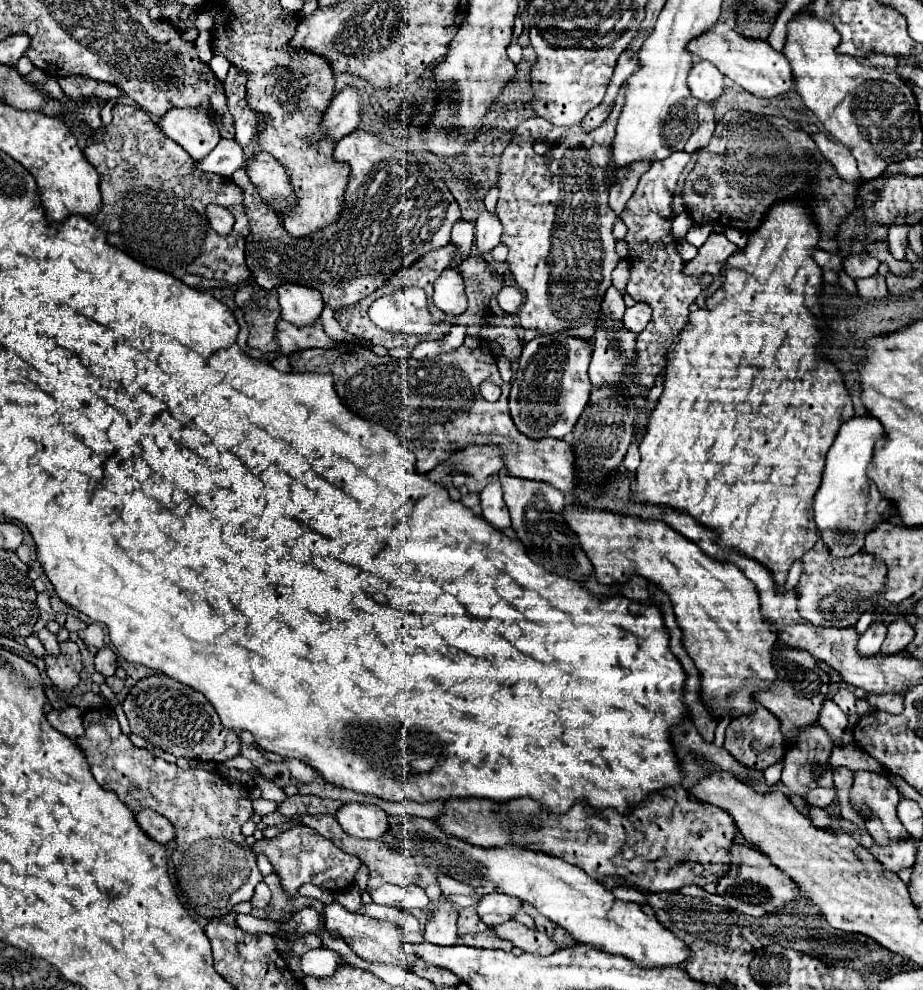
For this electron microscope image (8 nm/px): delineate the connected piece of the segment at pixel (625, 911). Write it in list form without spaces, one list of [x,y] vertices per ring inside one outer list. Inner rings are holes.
[[[392,817],[390,831],[398,839],[396,849],[422,859],[432,873],[450,875],[472,887],[490,881],[498,885],[502,893],[534,905],[544,917],[568,929],[570,935],[584,945],[594,945],[598,949],[606,949],[608,953],[622,955],[644,969],[676,967],[690,957],[686,943],[662,927],[654,917],[644,915],[640,905],[616,899],[612,891],[608,891],[604,885],[598,885],[598,881],[592,877],[586,877],[582,869],[558,857],[516,849],[510,845],[498,849],[474,847],[458,837],[442,833],[432,819],[422,817]]]

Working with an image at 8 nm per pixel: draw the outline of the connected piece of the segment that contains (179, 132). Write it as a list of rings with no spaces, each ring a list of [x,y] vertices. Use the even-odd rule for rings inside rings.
[[[198,105],[194,109],[172,107],[164,117],[156,121],[156,125],[168,139],[182,145],[182,149],[194,161],[206,157],[220,141],[218,129],[212,121],[212,109],[206,105]]]

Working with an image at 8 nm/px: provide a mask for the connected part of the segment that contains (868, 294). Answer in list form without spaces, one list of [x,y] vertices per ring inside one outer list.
[[[878,273],[872,277],[866,277],[866,279],[856,279],[856,289],[864,301],[886,299],[886,281]]]

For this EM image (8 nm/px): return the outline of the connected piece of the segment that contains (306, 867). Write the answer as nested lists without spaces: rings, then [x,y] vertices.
[[[298,825],[282,835],[278,835],[272,841],[256,841],[252,845],[252,851],[256,855],[266,855],[268,861],[274,867],[274,873],[280,877],[280,883],[284,891],[290,897],[298,897],[298,887],[304,883],[312,883],[320,889],[338,891],[344,887],[350,887],[354,883],[354,875],[362,861],[356,855],[348,855],[342,849],[338,849],[332,841],[324,839],[322,835],[314,833],[314,829],[306,825]]]

